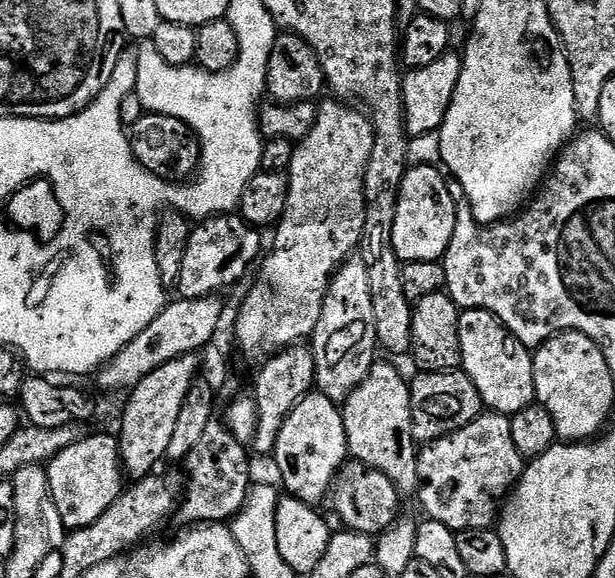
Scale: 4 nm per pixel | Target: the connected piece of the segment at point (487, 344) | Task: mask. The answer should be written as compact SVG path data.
M484 309L462 310L459 315L459 338L463 360L462 372L466 373L473 387L477 387L479 398L490 412L510 415L533 404L535 401L535 384L533 383L535 359L532 350L520 343L492 313Z

